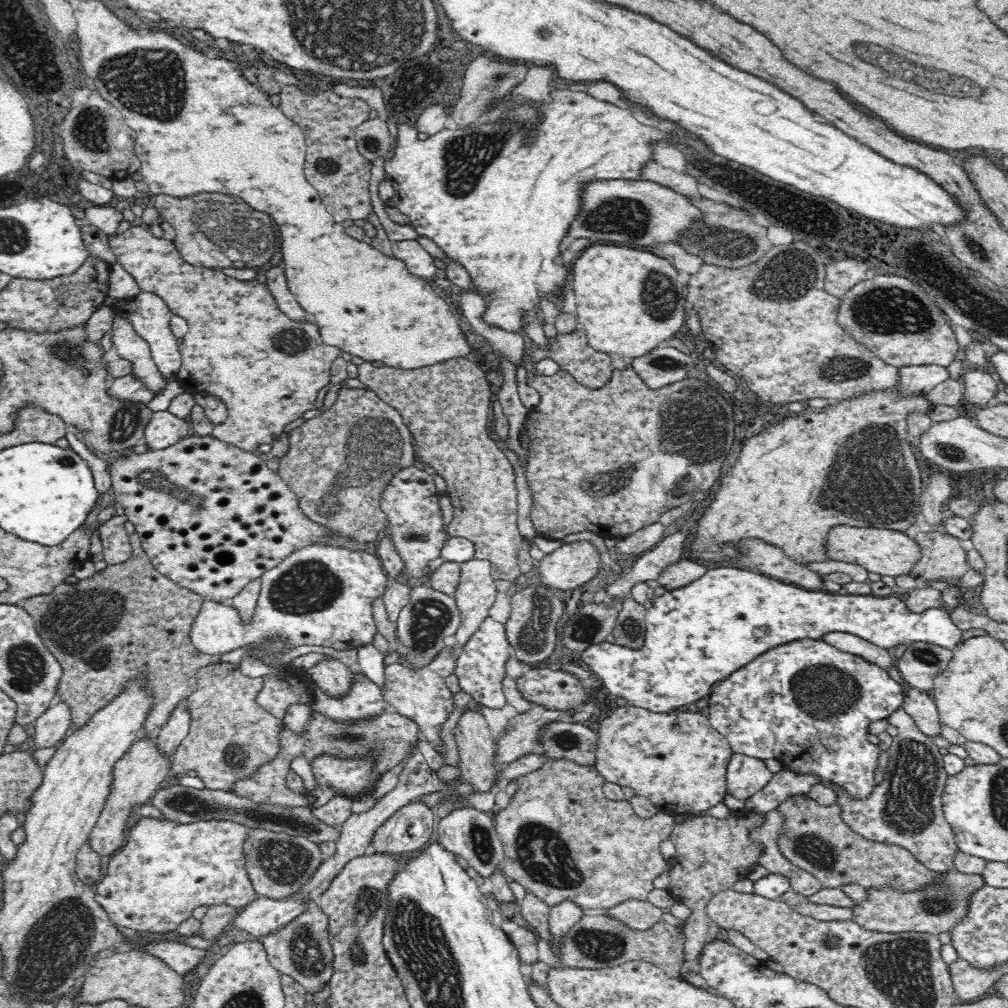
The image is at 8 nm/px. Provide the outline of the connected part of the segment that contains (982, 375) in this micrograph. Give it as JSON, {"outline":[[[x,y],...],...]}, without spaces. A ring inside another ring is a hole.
{"outline":[[[968,367],[962,374],[964,382],[962,403],[970,407],[984,406],[998,392],[998,384],[991,373],[981,367]]]}

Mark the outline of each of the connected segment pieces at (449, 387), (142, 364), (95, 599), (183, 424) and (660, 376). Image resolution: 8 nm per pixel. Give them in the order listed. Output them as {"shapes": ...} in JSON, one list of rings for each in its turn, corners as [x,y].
{"shapes":[[[[466,357],[452,358],[417,369],[401,369],[388,365],[378,367],[372,362],[364,361],[357,366],[355,378],[398,411],[404,425],[413,436],[418,465],[425,464],[434,470],[443,493],[448,496],[455,509],[451,522],[445,526],[447,534],[450,537],[469,540],[473,544],[475,558],[491,562],[494,579],[516,582],[521,574],[518,567],[518,552],[523,543],[523,535],[517,526],[518,493],[510,461],[501,451],[501,447],[488,437],[486,424],[488,425],[488,412],[492,402],[485,372]]],[[[121,315],[114,316],[111,334],[116,354],[131,364],[131,375],[154,395],[162,394],[168,386],[169,377],[156,366],[147,342],[134,332],[132,325]]],[[[134,532],[129,534],[128,540],[131,546],[130,558],[127,558],[124,562],[107,565],[107,567],[96,572],[90,578],[84,580],[70,580],[69,582],[62,582],[58,586],[54,587],[53,591],[48,594],[39,594],[24,600],[21,600],[18,604],[26,609],[36,622],[36,629],[41,640],[44,642],[48,651],[54,656],[54,659],[58,661],[58,665],[61,667],[61,678],[56,688],[56,701],[63,702],[66,706],[69,706],[71,714],[71,724],[74,724],[74,731],[84,728],[85,724],[90,722],[93,714],[96,714],[98,710],[102,710],[104,706],[108,706],[108,703],[114,701],[117,697],[120,697],[130,687],[131,683],[134,683],[136,679],[146,679],[146,692],[150,695],[150,706],[147,710],[144,722],[142,723],[141,730],[138,733],[137,738],[150,738],[154,739],[159,733],[162,726],[170,720],[172,712],[184,701],[186,701],[197,689],[198,689],[198,670],[204,666],[210,664],[218,664],[221,662],[222,655],[210,655],[206,653],[200,653],[190,641],[190,626],[196,618],[195,614],[198,612],[200,603],[204,600],[199,594],[192,592],[186,588],[181,588],[175,582],[162,576],[148,560],[144,549],[141,547],[139,536]]],[[[168,411],[151,414],[143,433],[143,442],[148,450],[160,450],[180,442],[190,429],[188,421],[184,421]]],[[[657,346],[648,353],[630,360],[634,369],[650,388],[660,388],[682,380],[695,363],[691,355],[686,355],[673,347]]]]}

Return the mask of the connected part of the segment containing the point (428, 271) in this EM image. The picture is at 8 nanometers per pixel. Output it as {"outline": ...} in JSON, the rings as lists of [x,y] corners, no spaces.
{"outline":[[[417,239],[392,241],[393,256],[404,262],[406,270],[417,277],[430,279],[439,274],[434,259]]]}

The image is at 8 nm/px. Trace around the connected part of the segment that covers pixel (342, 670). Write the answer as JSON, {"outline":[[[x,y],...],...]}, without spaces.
{"outline":[[[320,658],[312,668],[305,671],[316,685],[331,696],[344,696],[350,688],[353,671],[334,658]]]}

